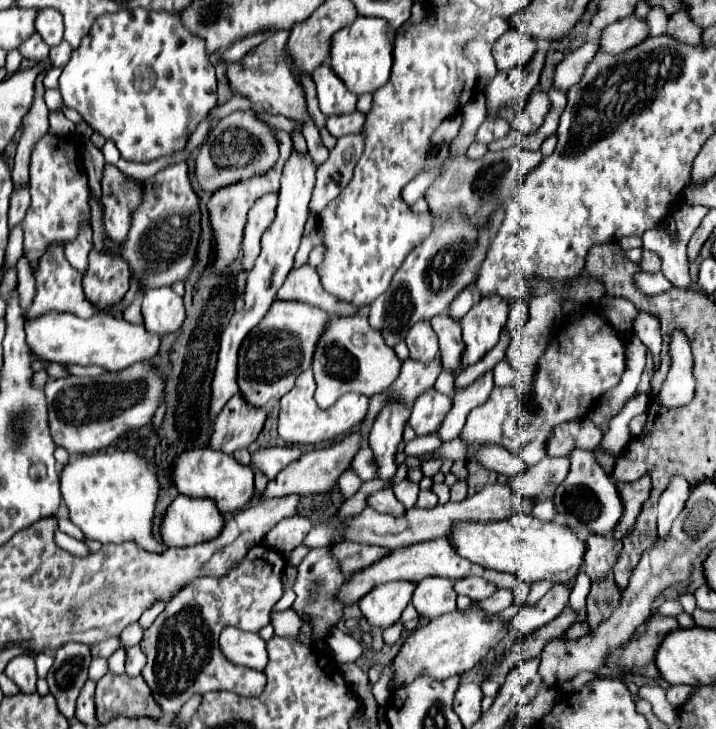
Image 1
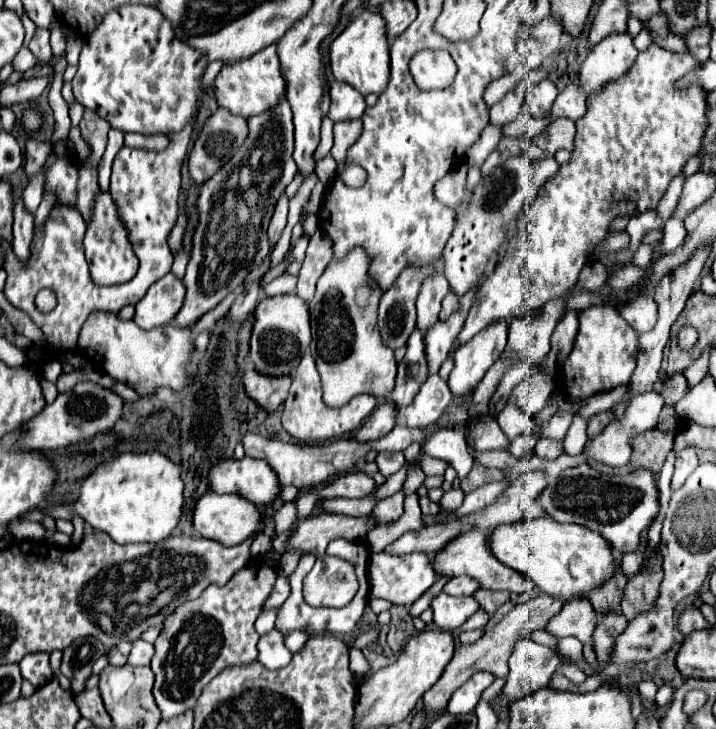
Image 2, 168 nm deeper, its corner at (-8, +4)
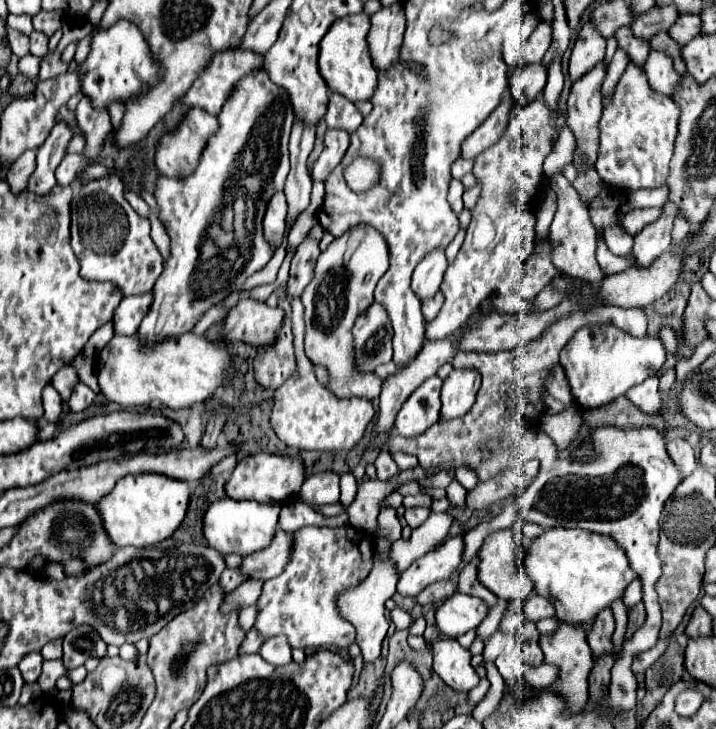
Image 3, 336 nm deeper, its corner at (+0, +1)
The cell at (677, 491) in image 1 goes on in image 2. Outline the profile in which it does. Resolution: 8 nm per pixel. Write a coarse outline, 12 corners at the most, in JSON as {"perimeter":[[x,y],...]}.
{"perimeter":[[695,448],[677,454],[671,488],[683,486],[699,466]]}

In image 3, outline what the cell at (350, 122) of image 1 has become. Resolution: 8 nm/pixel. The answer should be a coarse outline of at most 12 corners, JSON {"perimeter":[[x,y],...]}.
{"perimeter":[[327,129],[325,149],[311,169],[313,181],[339,165],[349,147],[345,129]]}

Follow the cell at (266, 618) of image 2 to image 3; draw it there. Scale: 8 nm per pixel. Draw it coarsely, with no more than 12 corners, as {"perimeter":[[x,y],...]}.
{"perimeter":[[255,629],[247,631],[241,653],[257,653],[263,637]]}

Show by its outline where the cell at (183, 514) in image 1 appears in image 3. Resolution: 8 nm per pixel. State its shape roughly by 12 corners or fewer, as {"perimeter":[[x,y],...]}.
{"perimeter":[[215,501],[203,535],[221,555],[265,549],[281,505]]}

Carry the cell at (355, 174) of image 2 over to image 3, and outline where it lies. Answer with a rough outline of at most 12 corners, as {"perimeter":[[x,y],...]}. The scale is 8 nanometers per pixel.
{"perimeter":[[356,158],[344,171],[347,187],[361,193],[379,177],[379,164]]}

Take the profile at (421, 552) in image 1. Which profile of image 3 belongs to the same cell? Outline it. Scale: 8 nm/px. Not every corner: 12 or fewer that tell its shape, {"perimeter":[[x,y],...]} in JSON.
{"perimeter":[[491,533],[477,551],[481,585],[499,599],[525,601],[521,535]]}

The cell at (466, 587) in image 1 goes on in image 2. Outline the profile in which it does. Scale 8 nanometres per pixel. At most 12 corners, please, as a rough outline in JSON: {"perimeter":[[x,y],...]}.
{"perimeter":[[455,576],[443,592],[451,596],[473,596],[479,582],[469,576]]}

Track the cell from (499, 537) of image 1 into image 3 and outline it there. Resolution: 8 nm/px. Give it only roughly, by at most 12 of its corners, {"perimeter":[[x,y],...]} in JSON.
{"perimeter":[[583,529],[523,541],[535,593],[589,625],[637,575]]}

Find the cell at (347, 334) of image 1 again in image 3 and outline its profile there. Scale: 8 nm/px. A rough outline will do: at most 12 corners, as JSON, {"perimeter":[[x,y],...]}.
{"perimeter":[[377,229],[319,255],[301,293],[305,353],[337,397],[373,401],[383,379],[355,367],[351,329],[389,267]]}

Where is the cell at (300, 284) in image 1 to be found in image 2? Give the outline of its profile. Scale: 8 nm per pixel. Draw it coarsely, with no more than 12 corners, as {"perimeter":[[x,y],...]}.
{"perimeter":[[283,274],[269,282],[267,296],[295,292],[297,278]]}

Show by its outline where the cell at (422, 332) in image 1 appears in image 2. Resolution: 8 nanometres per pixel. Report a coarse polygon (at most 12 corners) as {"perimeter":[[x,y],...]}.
{"perimeter":[[441,272],[423,280],[415,302],[419,330],[437,322],[449,282]]}

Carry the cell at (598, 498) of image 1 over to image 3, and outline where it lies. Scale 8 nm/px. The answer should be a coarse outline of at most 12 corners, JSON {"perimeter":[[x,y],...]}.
{"perimeter":[[601,427],[595,461],[543,459],[495,523],[603,533],[643,581],[647,619],[613,665],[657,643],[659,517],[681,477],[655,429]]}

